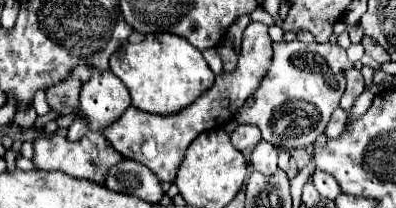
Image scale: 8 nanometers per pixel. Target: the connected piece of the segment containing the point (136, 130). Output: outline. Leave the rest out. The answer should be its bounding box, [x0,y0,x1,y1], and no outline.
[105,23,271,183]

